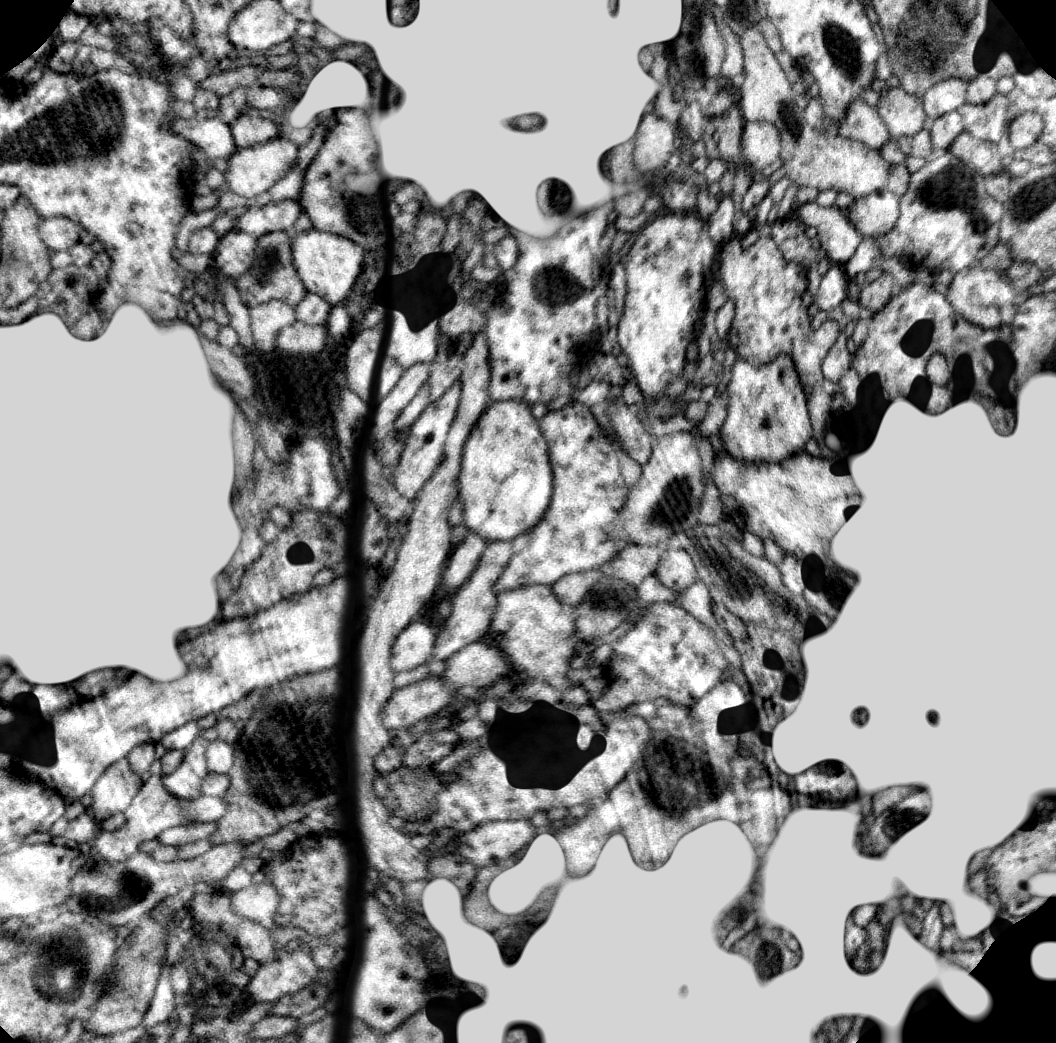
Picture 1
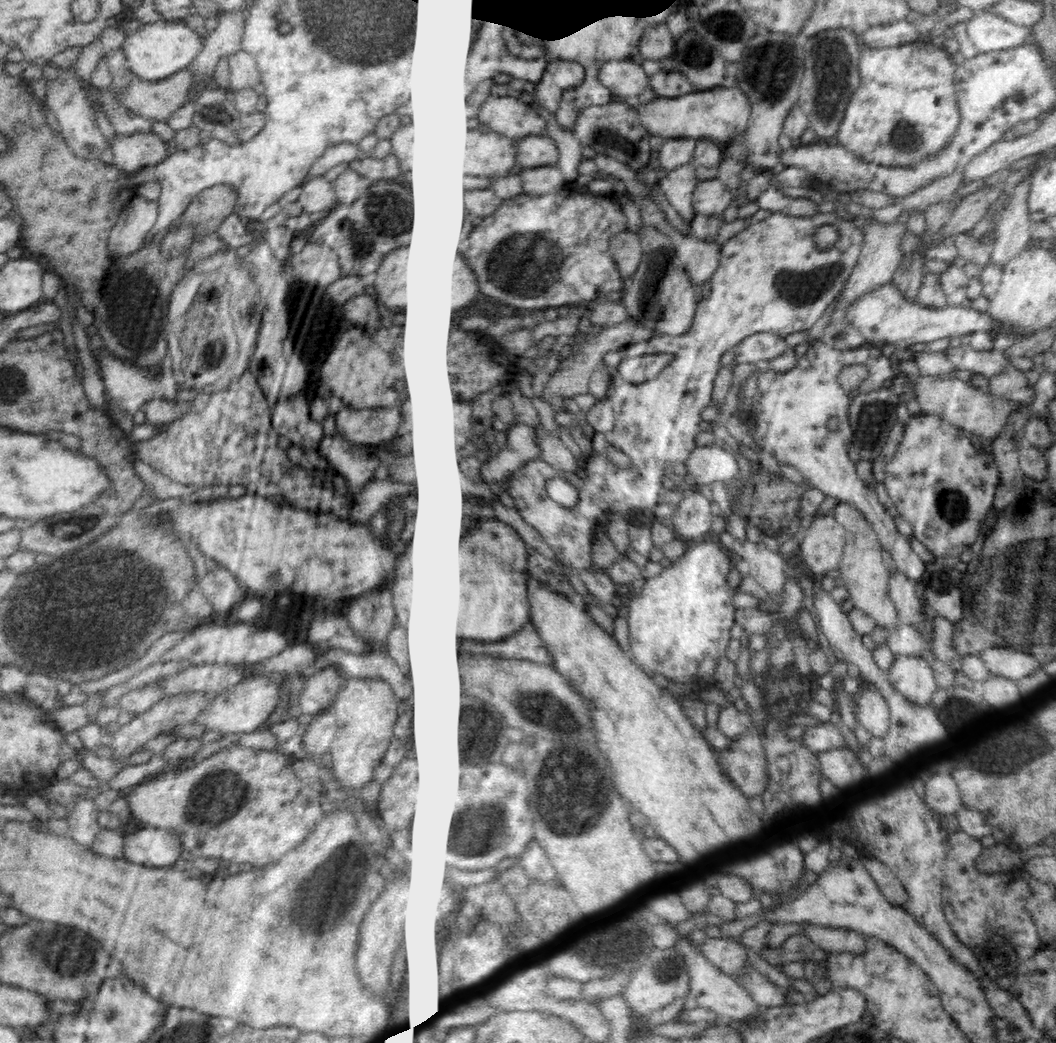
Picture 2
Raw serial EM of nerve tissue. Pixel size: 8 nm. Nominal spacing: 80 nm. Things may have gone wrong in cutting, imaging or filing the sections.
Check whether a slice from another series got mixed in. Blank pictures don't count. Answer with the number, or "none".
none

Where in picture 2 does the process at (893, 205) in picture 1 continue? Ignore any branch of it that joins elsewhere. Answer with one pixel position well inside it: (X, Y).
(915, 681)

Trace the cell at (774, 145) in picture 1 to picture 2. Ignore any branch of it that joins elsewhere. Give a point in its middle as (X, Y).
(821, 550)

